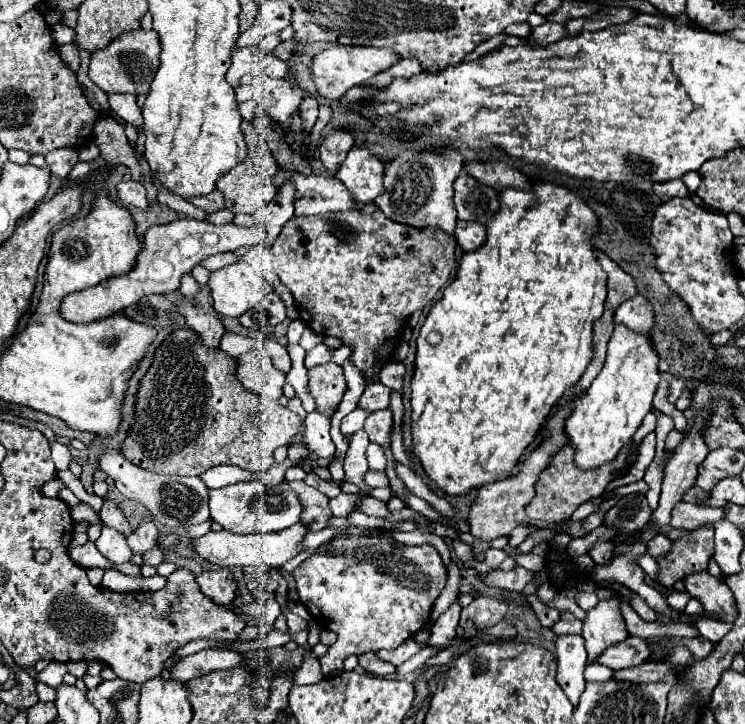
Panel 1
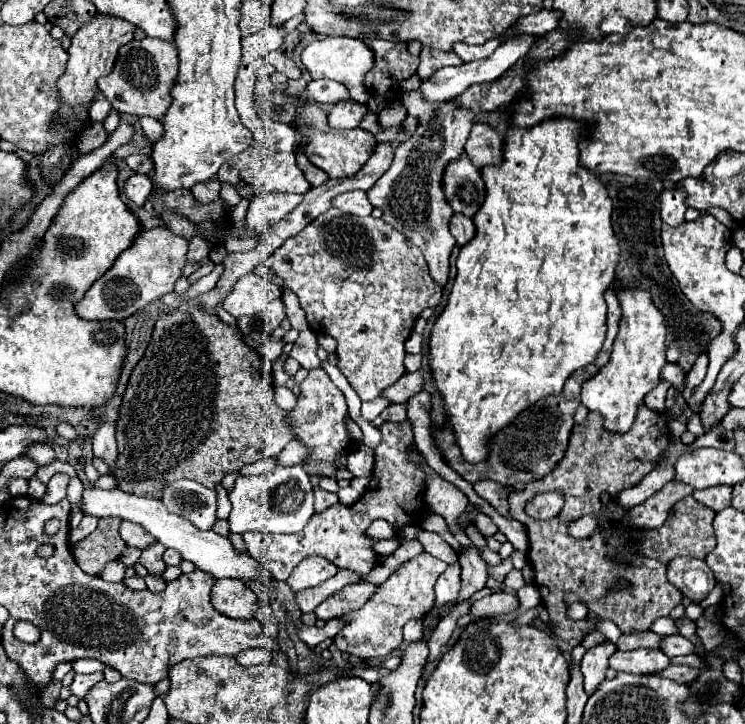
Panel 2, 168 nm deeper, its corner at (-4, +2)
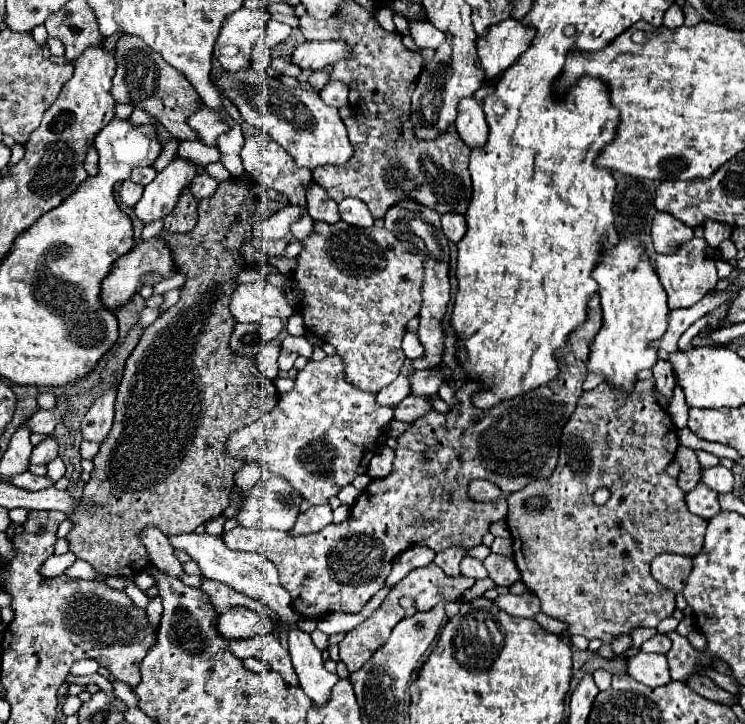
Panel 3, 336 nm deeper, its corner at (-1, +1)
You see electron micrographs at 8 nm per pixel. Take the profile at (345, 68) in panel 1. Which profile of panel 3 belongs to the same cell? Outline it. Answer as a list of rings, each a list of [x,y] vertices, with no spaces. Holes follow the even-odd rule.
[[[304,41],[292,51],[292,63],[304,71],[316,71],[346,57],[350,49],[340,41]]]

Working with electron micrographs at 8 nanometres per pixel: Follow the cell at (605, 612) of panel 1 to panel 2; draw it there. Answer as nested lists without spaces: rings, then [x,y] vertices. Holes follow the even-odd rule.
[[[605,640],[603,644],[597,644],[593,648],[589,648],[583,656],[583,662],[581,662],[581,672],[583,672],[583,686],[585,686],[585,692],[591,694],[603,680],[605,680],[605,670],[609,668],[609,656],[617,650],[617,646],[609,640]]]

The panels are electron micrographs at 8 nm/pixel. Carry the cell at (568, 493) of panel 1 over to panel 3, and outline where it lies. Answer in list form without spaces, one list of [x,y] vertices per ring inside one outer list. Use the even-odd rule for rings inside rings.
[[[650,377],[646,381],[638,381],[630,393],[622,391],[622,389],[614,389],[608,383],[602,383],[602,385],[594,387],[592,391],[584,391],[580,395],[576,411],[566,421],[566,425],[562,429],[562,437],[560,437],[560,459],[558,459],[558,465],[556,465],[554,473],[548,479],[536,479],[530,485],[526,485],[524,489],[510,495],[506,523],[508,523],[508,529],[512,533],[514,561],[520,569],[520,573],[522,573],[522,581],[532,593],[538,595],[538,599],[542,603],[542,613],[546,613],[550,617],[556,617],[556,619],[564,619],[568,623],[568,633],[570,635],[584,635],[590,641],[600,639],[602,643],[610,645],[616,635],[630,635],[630,631],[634,627],[656,627],[664,617],[672,615],[672,611],[674,611],[674,593],[668,591],[666,587],[662,587],[658,581],[654,581],[654,577],[650,577],[650,561],[660,553],[676,553],[676,555],[686,555],[686,557],[698,555],[698,549],[702,549],[702,537],[704,537],[704,531],[706,531],[706,525],[708,525],[706,519],[694,517],[686,509],[684,491],[678,487],[676,477],[670,477],[666,473],[666,467],[674,459],[674,453],[678,449],[676,431],[678,429],[672,423],[670,415],[656,403],[654,377]],[[600,487],[606,487],[610,491],[610,499],[604,505],[596,505],[592,501],[592,493]],[[530,497],[544,497],[544,507],[538,509],[538,511],[528,511],[526,501]]]

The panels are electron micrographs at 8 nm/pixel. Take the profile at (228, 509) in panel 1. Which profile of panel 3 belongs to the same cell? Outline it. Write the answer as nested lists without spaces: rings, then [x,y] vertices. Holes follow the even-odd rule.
[[[264,473],[250,491],[250,497],[246,497],[246,503],[236,519],[240,527],[290,531],[298,517],[300,503],[302,497],[298,497],[286,481],[274,477],[272,473]]]

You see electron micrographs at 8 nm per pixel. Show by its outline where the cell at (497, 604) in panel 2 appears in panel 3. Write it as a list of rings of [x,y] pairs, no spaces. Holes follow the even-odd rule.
[[[526,591],[522,595],[500,595],[496,599],[498,607],[504,609],[508,615],[512,617],[528,617],[534,619],[540,613],[540,601],[532,591]]]

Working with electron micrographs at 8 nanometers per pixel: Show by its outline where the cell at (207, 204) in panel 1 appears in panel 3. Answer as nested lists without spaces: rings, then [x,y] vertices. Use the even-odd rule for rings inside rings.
[[[200,171],[200,173],[192,179],[192,183],[190,183],[190,189],[192,189],[192,193],[194,193],[196,199],[210,197],[210,195],[216,191],[216,187],[218,187],[218,181],[216,181],[214,177],[210,177],[208,173],[204,173],[204,171]]]

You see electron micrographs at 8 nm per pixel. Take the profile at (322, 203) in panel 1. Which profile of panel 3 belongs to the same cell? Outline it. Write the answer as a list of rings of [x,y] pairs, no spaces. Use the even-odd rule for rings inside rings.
[[[348,197],[346,201],[340,203],[340,217],[354,227],[372,227],[372,223],[374,223],[366,205],[352,197]]]

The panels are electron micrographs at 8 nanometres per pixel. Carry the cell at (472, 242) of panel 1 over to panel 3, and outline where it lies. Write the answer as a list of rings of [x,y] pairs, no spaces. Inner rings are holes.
[[[458,213],[442,215],[442,231],[444,231],[444,235],[450,241],[458,243],[464,237],[464,233],[466,233],[466,219],[464,219],[464,215],[458,215]]]

